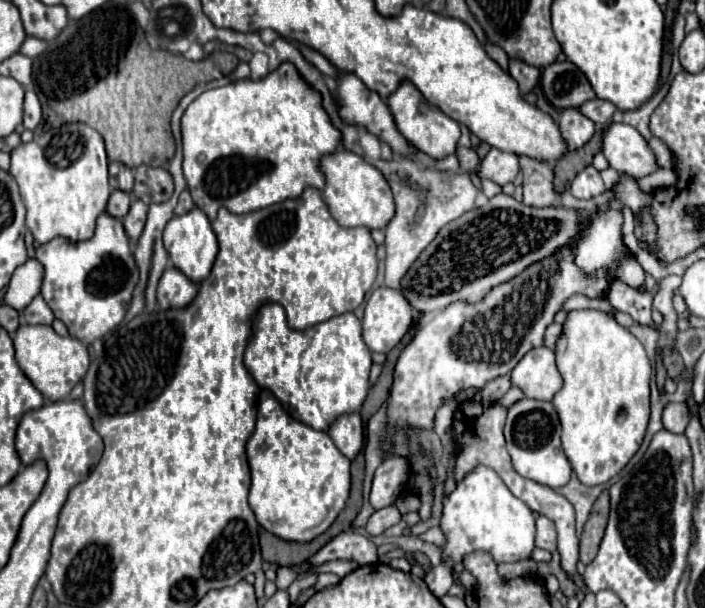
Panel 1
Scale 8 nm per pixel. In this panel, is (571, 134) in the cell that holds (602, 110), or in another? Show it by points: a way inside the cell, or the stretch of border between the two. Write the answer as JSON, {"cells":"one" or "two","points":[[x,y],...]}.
{"cells":"two","points":[[578,109],[584,116],[586,116],[586,118],[589,118],[590,120],[594,121],[596,130]]}

